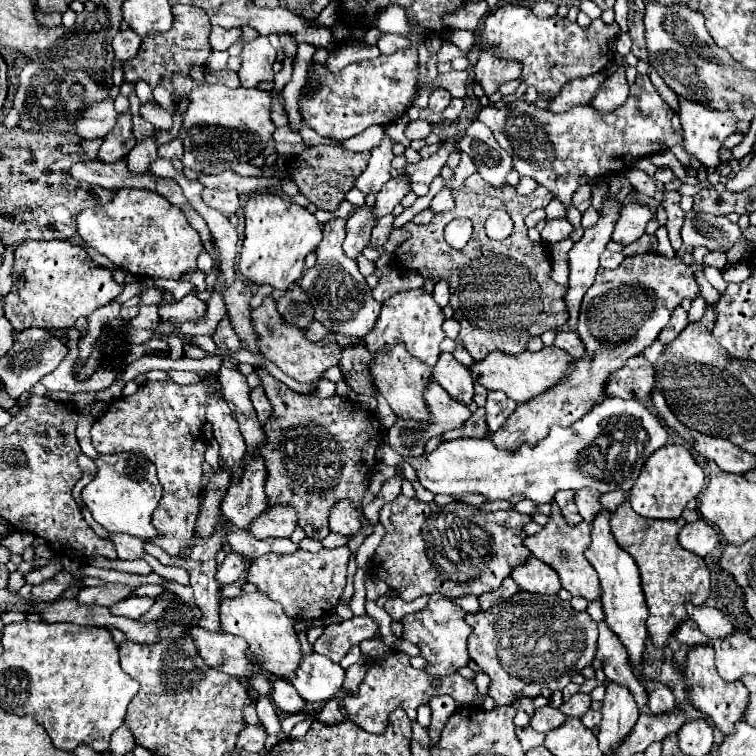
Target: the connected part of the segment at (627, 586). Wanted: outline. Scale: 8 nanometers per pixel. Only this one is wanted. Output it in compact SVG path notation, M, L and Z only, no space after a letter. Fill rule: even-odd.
M602 508L596 518L592 520L592 542L588 546L586 560L590 560L590 564L594 566L594 570L600 576L600 586L602 586L602 608L606 614L606 624L610 626L610 630L620 638L620 642L626 646L632 666L636 670L642 670L642 650L644 650L644 642L648 638L646 632L646 618L648 618L648 610L646 610L646 600L642 594L642 586L640 586L640 570L634 562L634 558L624 552L618 542L614 540L612 532L610 532L610 512L606 508Z

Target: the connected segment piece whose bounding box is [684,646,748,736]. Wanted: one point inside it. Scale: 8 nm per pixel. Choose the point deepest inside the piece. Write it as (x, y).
(724, 703)

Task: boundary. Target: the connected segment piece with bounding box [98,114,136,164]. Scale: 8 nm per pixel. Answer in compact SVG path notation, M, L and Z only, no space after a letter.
M120 114L118 116L118 124L112 130L112 134L108 134L98 150L98 160L100 162L118 162L120 158L124 158L132 148L134 148L136 140L132 136L132 116L130 114Z

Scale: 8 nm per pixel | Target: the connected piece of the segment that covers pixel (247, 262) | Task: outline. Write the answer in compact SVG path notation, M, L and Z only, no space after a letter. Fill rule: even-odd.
M282 194L252 196L244 208L246 238L242 242L238 272L252 284L268 284L286 290L304 272L304 258L314 252L322 240L322 230L312 212L290 202Z

